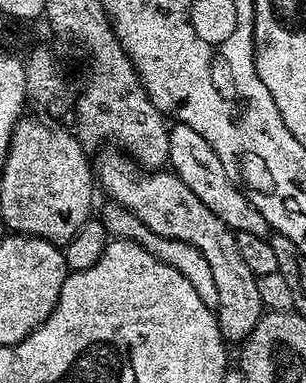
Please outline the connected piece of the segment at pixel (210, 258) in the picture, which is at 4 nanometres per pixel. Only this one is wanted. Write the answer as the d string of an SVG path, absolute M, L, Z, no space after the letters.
M104 154L94 162L94 178L109 194L111 201L118 206L125 206L150 232L163 238L189 242L202 256L206 256L206 264L210 264L210 273L214 275L214 288L218 288L218 309L216 319L225 343L243 343L245 338L258 324L260 315L265 313L262 296L258 292L258 278L242 260L238 252L236 231L231 230L182 180L177 174L161 168L151 172L141 172L135 161L116 154Z

